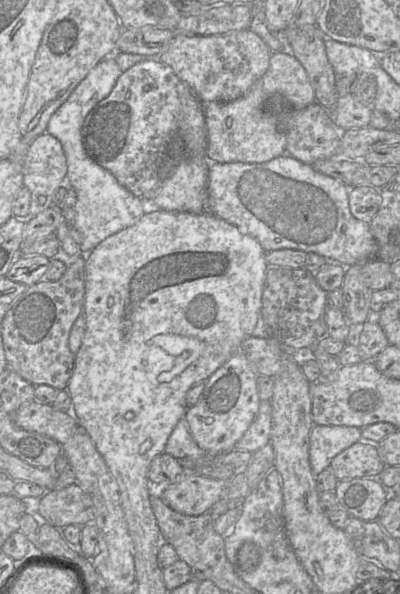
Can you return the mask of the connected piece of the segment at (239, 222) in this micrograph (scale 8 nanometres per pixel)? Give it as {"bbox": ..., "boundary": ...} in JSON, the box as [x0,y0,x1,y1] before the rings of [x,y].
{"bbox":[208,153,377,266],"boundary":[[[287,153],[263,163],[213,162],[208,173],[208,211],[256,239],[265,252],[300,250],[319,254],[343,266],[364,263],[376,256],[377,243],[369,223],[355,218],[350,211],[349,187]]]}

